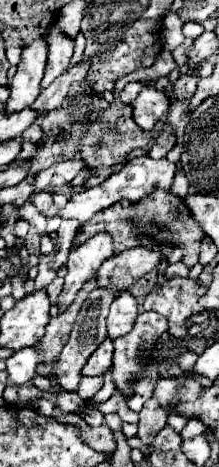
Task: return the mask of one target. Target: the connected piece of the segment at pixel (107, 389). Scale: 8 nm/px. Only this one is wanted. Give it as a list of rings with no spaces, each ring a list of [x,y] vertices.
[[[110,369],[104,373],[104,385],[102,385],[102,389],[96,393],[96,401],[106,401],[112,393],[114,393],[114,389],[116,389],[116,385],[114,385],[114,381],[112,381],[112,375],[110,375]]]

